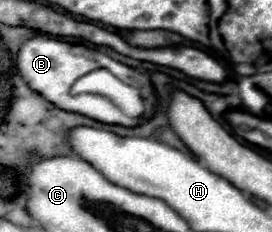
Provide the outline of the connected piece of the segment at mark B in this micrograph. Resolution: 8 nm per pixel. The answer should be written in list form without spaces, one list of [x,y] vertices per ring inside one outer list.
[[[38,33],[30,39],[26,39],[18,51],[18,57],[16,57],[16,65],[18,65],[18,71],[22,75],[22,79],[28,83],[28,87],[32,87],[36,93],[40,93],[42,97],[46,97],[50,103],[54,103],[56,107],[64,109],[64,111],[76,111],[76,113],[82,113],[82,115],[88,115],[96,121],[102,121],[102,123],[110,123],[110,125],[124,125],[124,127],[134,127],[138,125],[138,119],[130,119],[126,117],[116,105],[112,105],[108,99],[104,97],[98,97],[98,95],[80,95],[80,97],[74,97],[70,95],[70,87],[76,79],[80,79],[82,75],[94,71],[96,67],[106,67],[110,69],[118,79],[122,79],[124,83],[136,87],[140,91],[140,95],[144,97],[144,103],[146,103],[146,115],[152,115],[154,113],[154,107],[156,107],[156,95],[152,91],[152,83],[150,83],[150,75],[146,73],[140,73],[120,61],[114,61],[112,57],[108,57],[106,53],[100,53],[98,49],[94,47],[88,47],[88,45],[82,45],[82,43],[68,43],[64,39],[56,39],[52,35],[46,35],[46,33]]]

